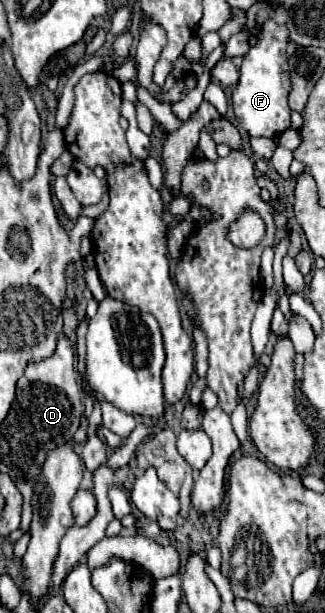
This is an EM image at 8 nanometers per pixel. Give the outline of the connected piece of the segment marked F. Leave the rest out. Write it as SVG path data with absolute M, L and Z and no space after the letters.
M273 19L265 21L259 33L259 43L251 47L251 51L243 57L241 79L233 89L231 103L239 125L251 137L277 137L291 123L291 109L287 105L287 93L291 91L291 79L287 69L287 57L297 49L295 43L289 41L289 33L285 25L277 25Z

